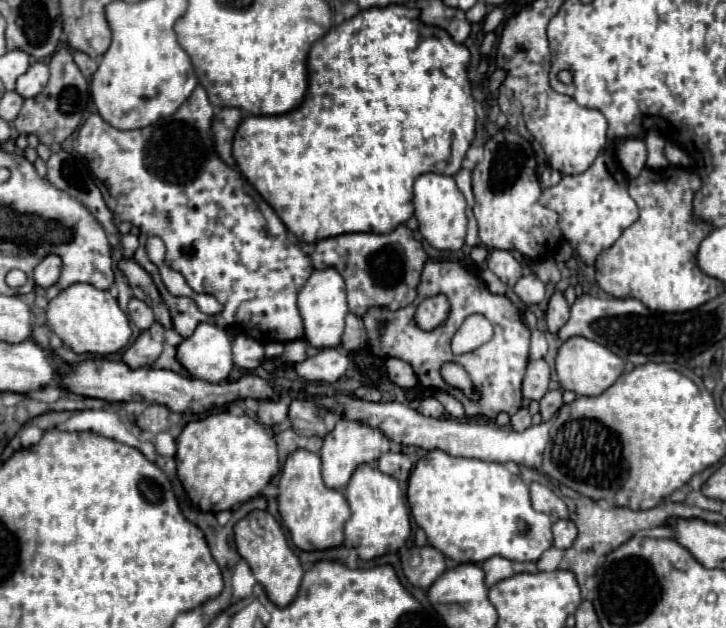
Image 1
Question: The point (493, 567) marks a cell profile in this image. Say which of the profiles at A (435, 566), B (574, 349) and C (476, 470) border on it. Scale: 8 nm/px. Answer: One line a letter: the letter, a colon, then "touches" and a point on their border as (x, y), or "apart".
A: apart
B: apart
C: touches (508, 558)

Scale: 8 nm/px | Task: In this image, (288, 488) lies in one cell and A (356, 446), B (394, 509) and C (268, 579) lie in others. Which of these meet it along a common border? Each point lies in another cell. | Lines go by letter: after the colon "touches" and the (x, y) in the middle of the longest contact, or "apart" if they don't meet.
A: touches (322, 477)
B: touches (350, 514)
C: touches (291, 544)

